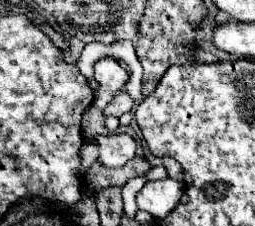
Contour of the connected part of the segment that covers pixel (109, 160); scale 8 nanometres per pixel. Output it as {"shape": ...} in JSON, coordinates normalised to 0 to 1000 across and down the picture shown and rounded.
{"shape":[[[424,593],[424,602],[369,602],[392,690],[384,708],[408,735],[471,743],[486,717],[518,708],[533,681],[533,628],[510,593]]]}

